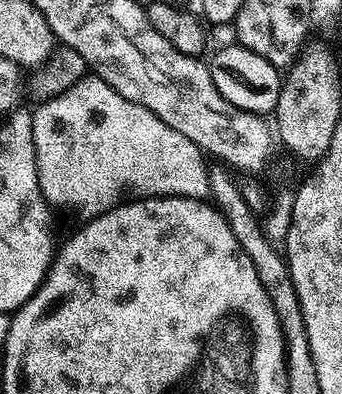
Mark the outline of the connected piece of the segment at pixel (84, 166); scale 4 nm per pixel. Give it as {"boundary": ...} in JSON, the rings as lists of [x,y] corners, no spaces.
{"boundary":[[[96,76],[81,78],[67,92],[40,103],[33,110],[33,143],[37,183],[46,202],[53,208],[75,206],[85,220],[113,209],[126,197],[125,190],[131,190],[135,196],[204,199],[209,188],[207,158],[200,147],[168,127],[155,112],[119,96],[115,88]]]}

